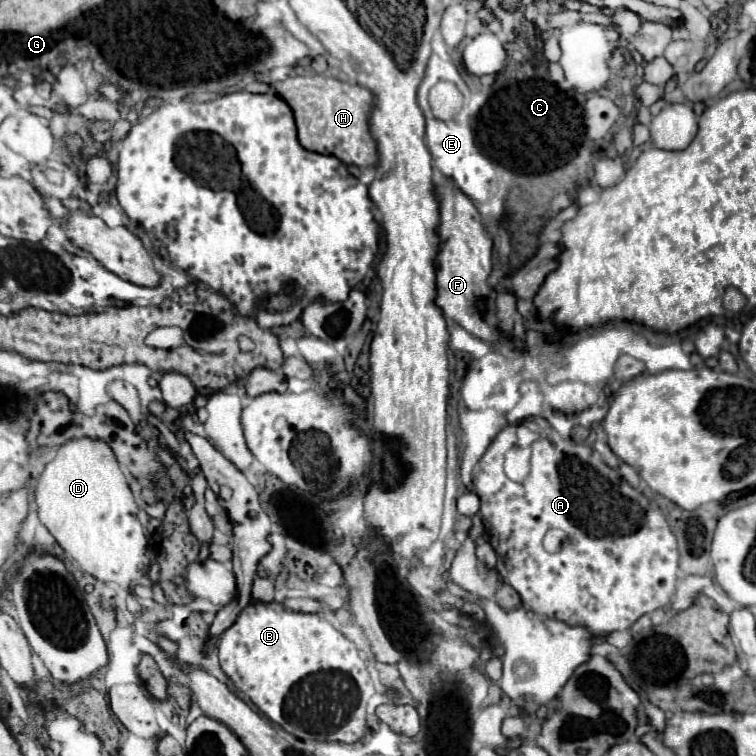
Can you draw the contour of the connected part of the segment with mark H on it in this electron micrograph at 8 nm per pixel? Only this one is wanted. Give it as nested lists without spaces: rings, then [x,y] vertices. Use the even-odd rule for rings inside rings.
[[[321,74],[291,76],[273,84],[273,88],[295,112],[297,134],[303,148],[335,156],[341,162],[355,164],[359,168],[371,168],[377,164],[377,144],[369,130],[369,116],[375,98],[367,88]]]

